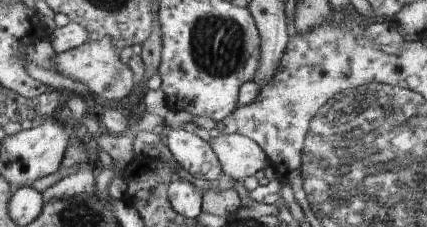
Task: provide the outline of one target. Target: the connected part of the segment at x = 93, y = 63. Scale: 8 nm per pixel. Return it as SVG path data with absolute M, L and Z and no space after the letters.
M108 38L90 40L88 43L54 56L54 68L57 72L72 77L85 84L94 97L104 98L107 104L130 97L136 88L135 75L129 64L123 64L114 42Z

